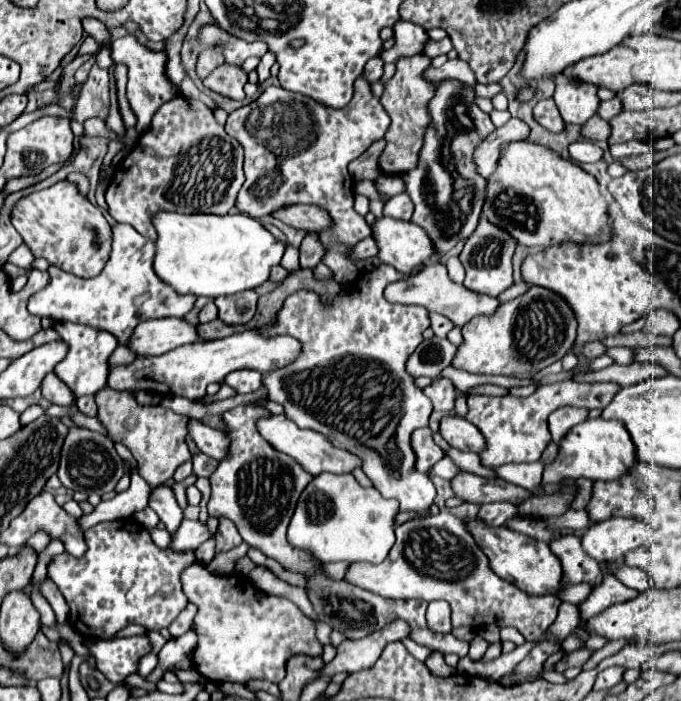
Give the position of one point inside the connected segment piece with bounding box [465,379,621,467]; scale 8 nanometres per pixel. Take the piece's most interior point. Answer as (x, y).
(515, 428)

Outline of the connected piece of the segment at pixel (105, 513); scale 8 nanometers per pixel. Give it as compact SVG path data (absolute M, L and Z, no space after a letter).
M137 467L131 471L131 485L127 491L115 495L109 501L101 501L93 513L89 515L81 515L79 521L79 529L89 529L101 521L115 521L119 517L129 517L137 511L143 511L147 507L147 499L149 499L151 487L141 479L141 475L137 473Z

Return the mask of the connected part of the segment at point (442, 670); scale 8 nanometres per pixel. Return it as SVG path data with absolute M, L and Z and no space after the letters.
M439 651L431 653L431 655L425 659L425 665L427 665L427 669L429 669L433 675L437 675L437 677L447 677L447 675L453 675L453 673L455 673L455 669L445 663L445 659L443 659L443 655L441 655Z

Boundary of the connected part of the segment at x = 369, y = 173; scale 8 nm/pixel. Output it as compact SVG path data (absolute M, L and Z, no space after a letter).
M375 141L375 145L371 145L371 149L367 149L363 155L359 155L355 161L349 163L349 173L353 175L353 179L361 181L361 179L377 179L381 175L379 169L379 157L385 149L385 141Z

